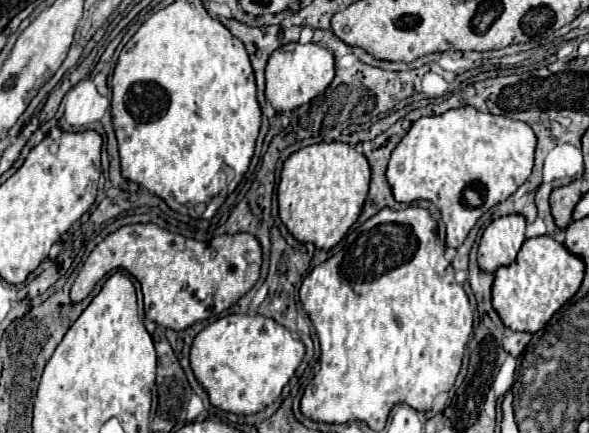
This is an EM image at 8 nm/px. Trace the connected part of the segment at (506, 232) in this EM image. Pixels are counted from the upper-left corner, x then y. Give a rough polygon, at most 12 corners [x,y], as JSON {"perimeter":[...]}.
{"perimeter":[[522,214],[500,216],[484,230],[478,264],[508,266],[526,240]]}

